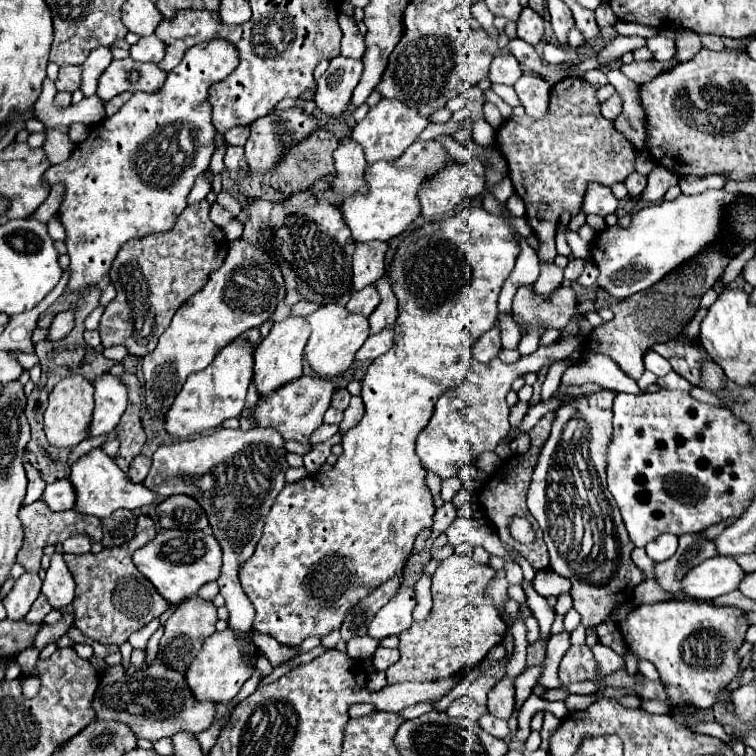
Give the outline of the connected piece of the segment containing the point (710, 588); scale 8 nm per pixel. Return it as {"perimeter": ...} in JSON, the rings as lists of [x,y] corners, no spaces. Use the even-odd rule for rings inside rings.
{"perimeter":[[[715,556],[715,558],[709,558],[709,560],[701,562],[699,566],[691,568],[681,582],[681,590],[689,598],[695,598],[695,600],[713,600],[715,596],[733,592],[743,576],[745,576],[745,572],[739,568],[739,564],[735,560],[731,560],[729,556]]]}

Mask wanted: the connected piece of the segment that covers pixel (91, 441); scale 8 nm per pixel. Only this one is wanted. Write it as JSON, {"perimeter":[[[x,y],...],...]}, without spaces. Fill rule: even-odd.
{"perimeter":[[[108,435],[98,436],[95,438],[89,438],[78,444],[71,452],[67,464],[71,466],[75,463],[81,456],[85,455],[87,452],[91,451],[93,448],[97,448],[103,445],[108,438]]]}

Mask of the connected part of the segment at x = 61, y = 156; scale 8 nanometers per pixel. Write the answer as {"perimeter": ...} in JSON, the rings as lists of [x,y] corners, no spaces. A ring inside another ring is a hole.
{"perimeter":[[[47,128],[45,130],[45,142],[41,148],[47,154],[51,164],[59,164],[59,162],[67,160],[67,156],[71,156],[75,144],[69,140],[69,136],[65,132],[55,130],[55,128]]]}

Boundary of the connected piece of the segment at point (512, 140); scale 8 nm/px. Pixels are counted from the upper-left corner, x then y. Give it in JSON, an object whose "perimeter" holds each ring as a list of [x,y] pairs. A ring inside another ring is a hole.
{"perimeter":[[[567,76],[551,88],[549,110],[541,120],[511,116],[497,130],[497,146],[509,164],[515,194],[525,202],[527,222],[539,238],[537,254],[545,262],[553,262],[557,256],[555,232],[561,214],[565,210],[571,216],[579,214],[589,184],[623,182],[635,172],[637,162],[635,146],[615,128],[613,120],[601,114],[597,88],[575,76]]]}

